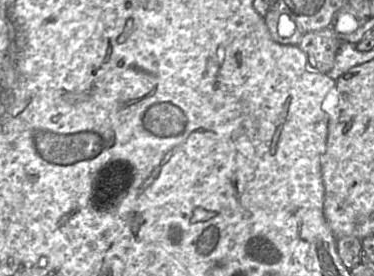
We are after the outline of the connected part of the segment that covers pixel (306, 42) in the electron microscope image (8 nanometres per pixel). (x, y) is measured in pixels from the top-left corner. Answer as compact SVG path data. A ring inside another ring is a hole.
M330 26L305 33L298 46L307 55L308 62L314 69L327 74L334 67L341 42Z

